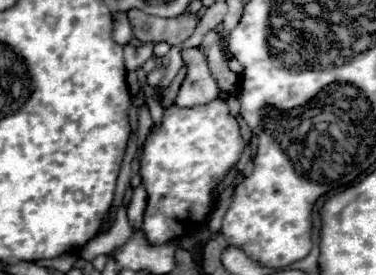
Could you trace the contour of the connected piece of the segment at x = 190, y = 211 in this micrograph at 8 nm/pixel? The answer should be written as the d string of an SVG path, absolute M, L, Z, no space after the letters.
M215 99L207 105L197 105L191 109L179 109L175 105L165 109L161 127L147 137L147 143L141 155L141 171L139 171L143 177L143 185L147 187L147 193L149 193L145 221L143 221L143 231L147 233L149 241L159 245L171 239L179 239L181 235L187 233L187 227L205 223L213 205L211 201L213 189L225 177L225 173L241 159L243 149L245 147L239 133L239 123L229 115L225 101Z

